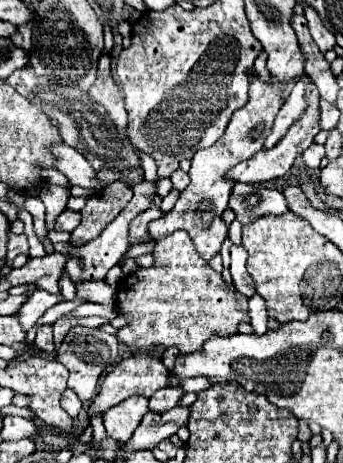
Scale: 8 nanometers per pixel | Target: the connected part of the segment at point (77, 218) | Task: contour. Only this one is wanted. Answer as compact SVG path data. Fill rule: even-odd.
M63 210L55 220L55 230L67 230L71 232L81 222L81 214L73 210Z

